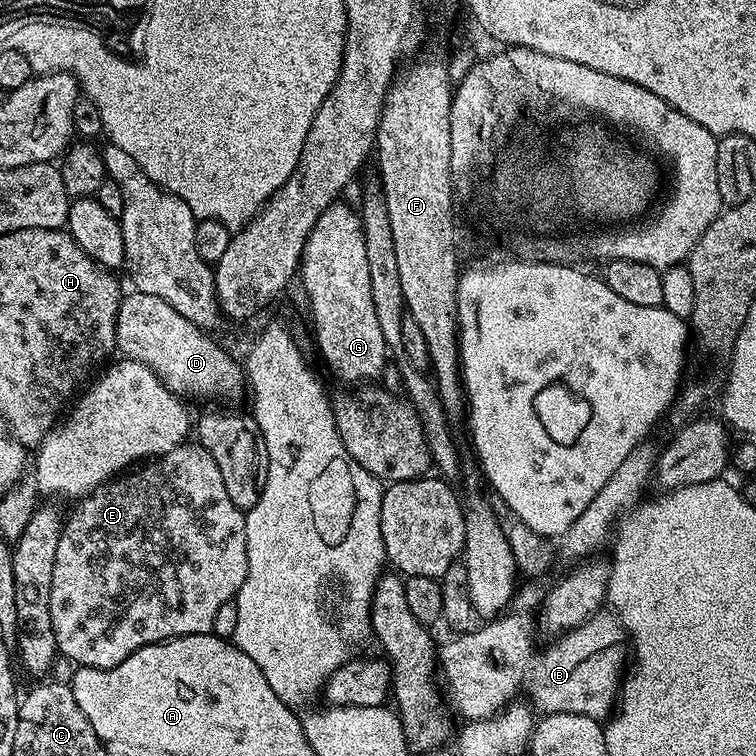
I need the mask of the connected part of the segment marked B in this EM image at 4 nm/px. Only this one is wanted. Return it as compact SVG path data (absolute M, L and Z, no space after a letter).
M524 614L489 619L472 631L453 635L453 640L441 643L438 672L455 715L464 716L465 721L491 720L525 688L537 713L586 714L586 718L607 721L618 704L630 648L619 619L604 615L592 616L582 626L553 639L556 641L537 656L532 656L532 624Z

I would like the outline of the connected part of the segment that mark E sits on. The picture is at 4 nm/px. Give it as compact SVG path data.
M185 442L140 467L125 471L108 483L98 485L87 496L79 497L75 501L76 509L67 513L64 529L58 538L58 554L54 554L54 582L50 582L50 622L54 622L54 638L59 655L73 660L73 665L81 668L113 668L126 662L130 654L147 644L172 640L175 636L209 635L218 609L223 604L235 601L242 582L246 582L248 555L245 513L234 506L234 502L230 502L230 494L226 494L226 486L222 482L222 470L218 470L218 465L207 450L199 442Z

